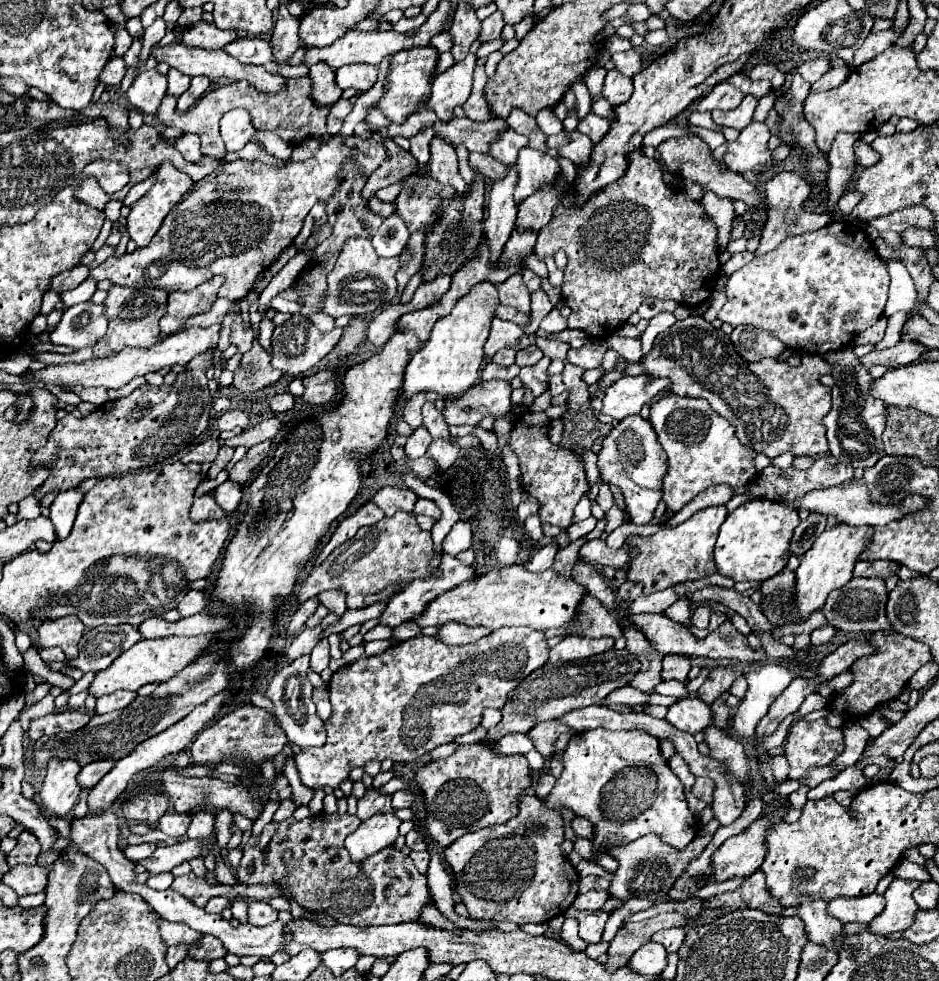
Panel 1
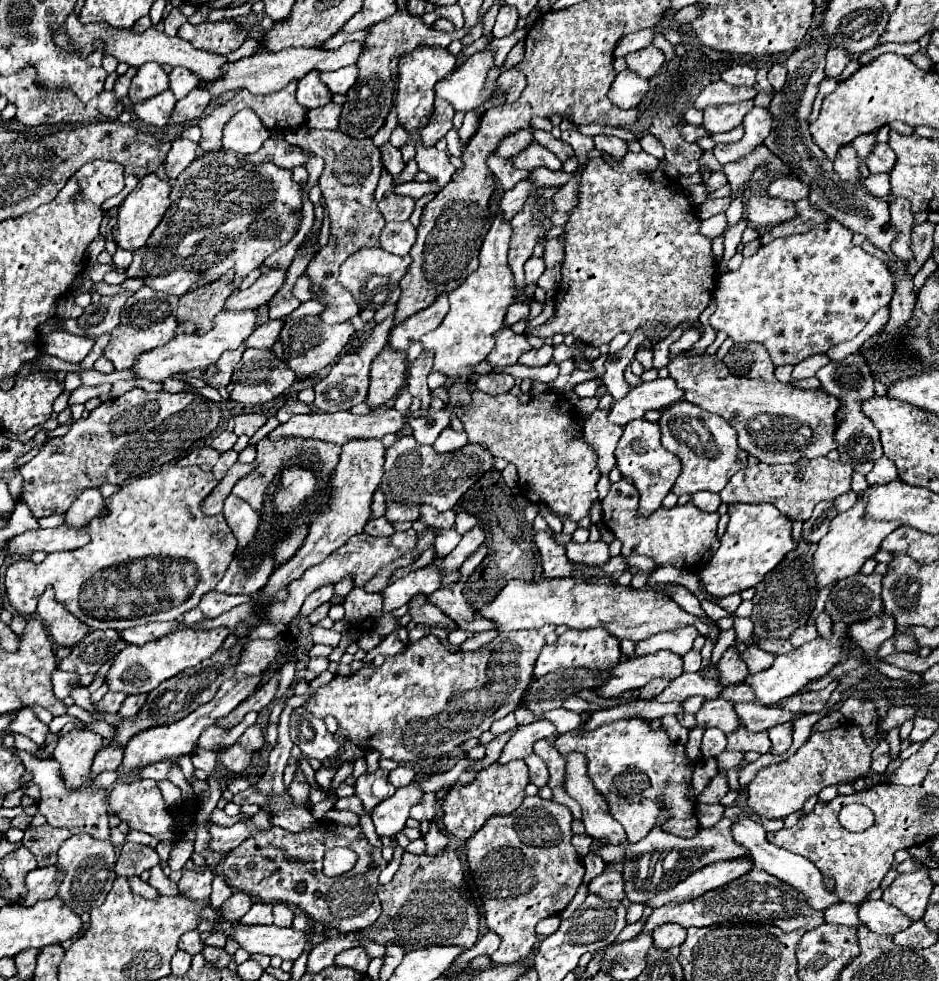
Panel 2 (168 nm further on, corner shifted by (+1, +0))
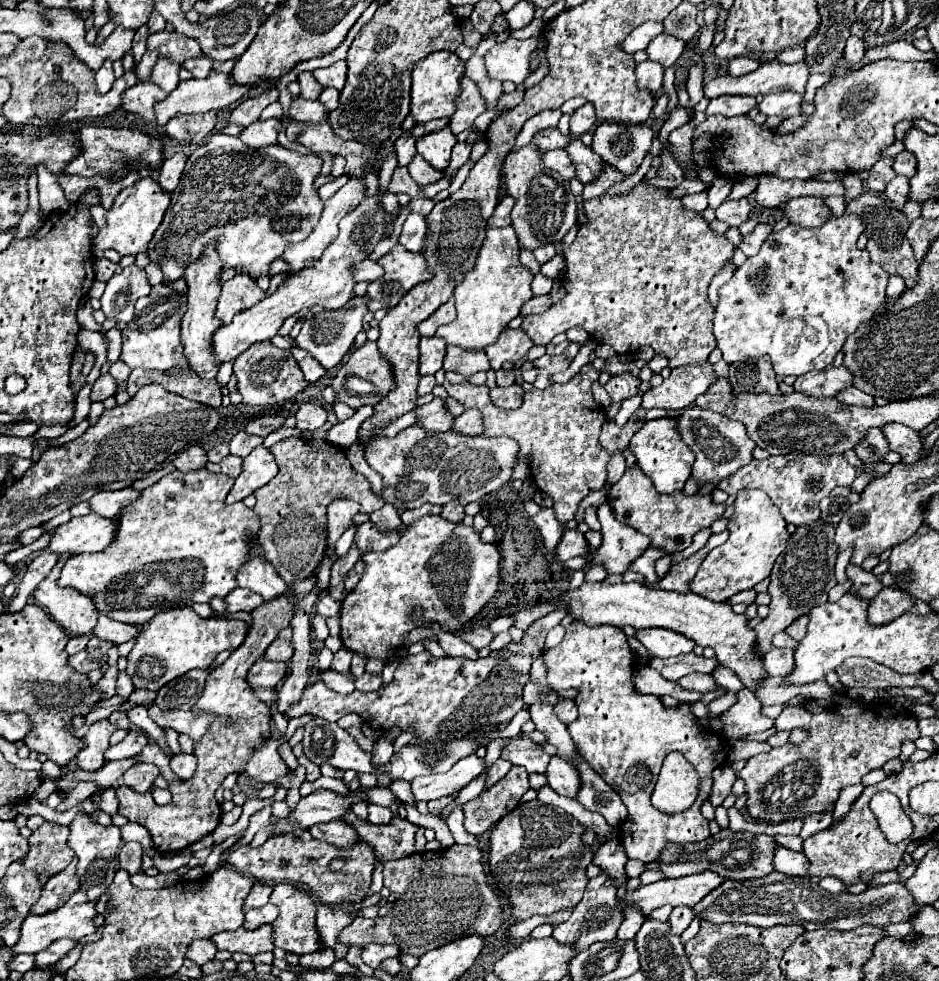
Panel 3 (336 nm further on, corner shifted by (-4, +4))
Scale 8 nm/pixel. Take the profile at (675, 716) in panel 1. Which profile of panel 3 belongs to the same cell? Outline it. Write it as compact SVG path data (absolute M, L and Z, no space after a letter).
M742 688L740 692L736 692L736 696L736 704L720 714L720 720L724 724L724 738L744 738L756 732L764 732L774 724L772 718L766 718L760 712L762 702L754 696L752 690Z

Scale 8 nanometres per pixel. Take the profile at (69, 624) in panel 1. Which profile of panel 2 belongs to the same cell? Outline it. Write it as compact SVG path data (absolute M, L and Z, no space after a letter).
M47 590L39 598L37 614L57 646L75 646L85 634L89 634L89 626L73 616L63 604L59 604L53 590Z

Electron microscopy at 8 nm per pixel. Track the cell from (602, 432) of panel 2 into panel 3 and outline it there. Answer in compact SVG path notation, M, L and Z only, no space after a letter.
M624 372L624 374L612 376L604 388L606 388L606 392L610 394L612 402L620 402L620 400L624 400L624 398L636 396L636 394L638 394L638 386L640 386L640 380L634 378L632 374Z

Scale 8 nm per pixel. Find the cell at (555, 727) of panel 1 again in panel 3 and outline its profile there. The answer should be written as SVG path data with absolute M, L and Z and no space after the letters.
M552 756L548 770L546 770L546 778L548 778L548 784L552 790L556 790L558 794L568 796L568 798L574 798L580 788L578 770L558 756Z

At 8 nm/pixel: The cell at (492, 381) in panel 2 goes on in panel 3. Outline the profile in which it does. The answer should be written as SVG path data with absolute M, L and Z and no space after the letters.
M512 384L512 386L506 386L506 388L490 388L490 398L496 406L500 408L518 408L522 404L522 386L520 384Z

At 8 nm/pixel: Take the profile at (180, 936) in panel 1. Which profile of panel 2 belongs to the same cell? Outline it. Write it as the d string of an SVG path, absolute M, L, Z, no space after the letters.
M195 930L195 932L187 932L187 934L183 934L181 940L179 940L179 950L185 950L185 952L191 954L191 956L203 952L203 940L201 940L199 932Z

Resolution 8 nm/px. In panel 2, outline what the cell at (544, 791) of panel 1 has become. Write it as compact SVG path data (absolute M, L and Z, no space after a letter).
M531 754L525 758L525 764L529 768L529 782L533 782L537 788L547 784L547 766L537 754Z

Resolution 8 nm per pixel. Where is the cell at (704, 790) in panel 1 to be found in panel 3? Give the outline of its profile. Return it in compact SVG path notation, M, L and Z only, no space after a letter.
M720 766L712 772L712 780L714 780L714 786L710 792L712 806L720 806L722 800L732 792L734 778L736 778L736 772L730 766Z

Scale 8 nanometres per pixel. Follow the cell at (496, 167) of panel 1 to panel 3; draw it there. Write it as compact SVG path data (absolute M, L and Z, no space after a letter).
M532 144L506 156L504 176L508 194L516 198L516 206L512 208L512 226L518 234L520 250L536 250L548 242L562 240L576 224L576 200L568 182L542 166L540 152Z

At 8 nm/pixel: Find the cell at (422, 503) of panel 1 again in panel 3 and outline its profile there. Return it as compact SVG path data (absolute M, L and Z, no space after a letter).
M456 502L444 504L440 516L442 516L444 520L448 520L448 522L458 524L458 522L462 522L462 518L464 518L464 506L462 506L462 504L456 504Z

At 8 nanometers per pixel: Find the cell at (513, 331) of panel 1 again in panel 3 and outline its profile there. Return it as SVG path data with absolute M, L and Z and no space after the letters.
M506 328L500 334L498 342L486 348L486 354L488 354L490 366L494 370L500 370L504 362L522 360L532 346L534 346L532 340L528 340L528 336L526 336L526 332L522 328L516 328L516 330L514 328Z

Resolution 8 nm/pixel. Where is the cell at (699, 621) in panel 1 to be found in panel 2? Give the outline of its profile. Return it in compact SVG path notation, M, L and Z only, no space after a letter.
M679 628L679 630L669 630L669 632L659 632L655 636L649 636L641 642L637 642L635 654L637 656L647 656L659 650L671 650L677 656L685 656L693 648L693 640L699 636L695 628Z

